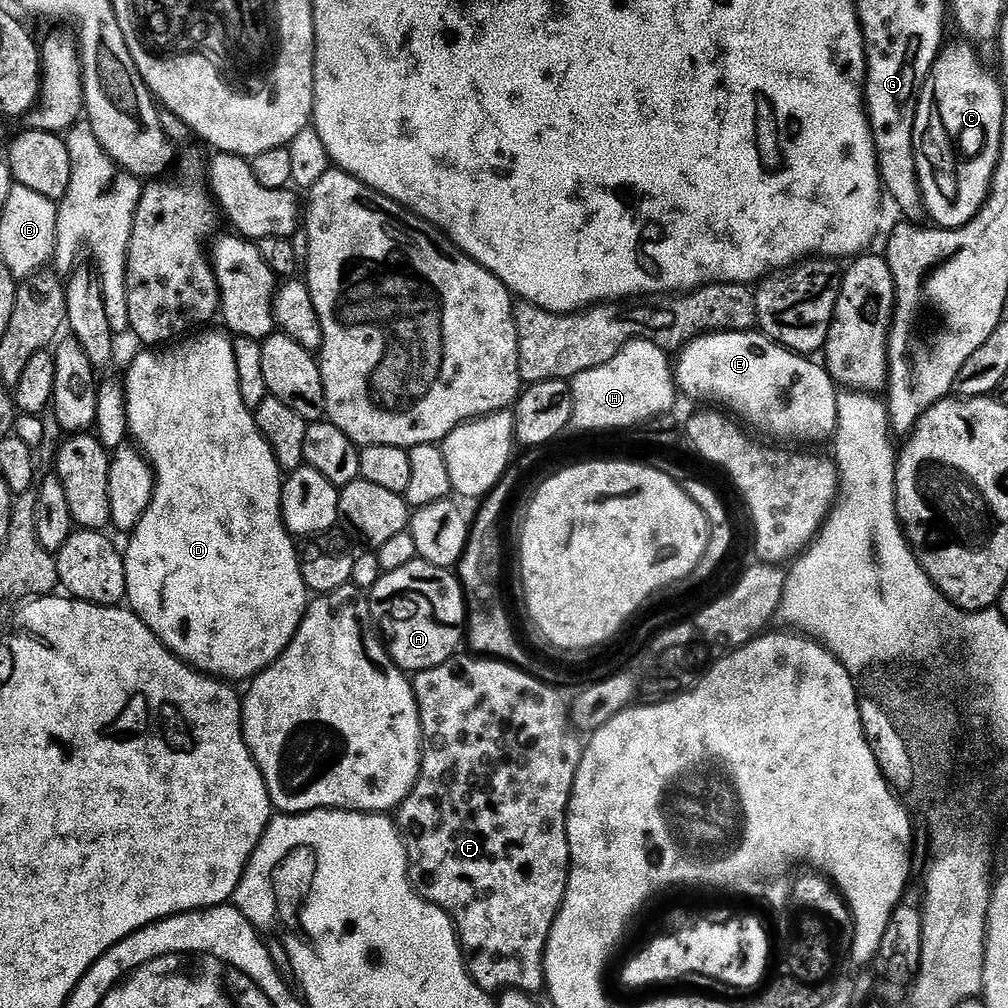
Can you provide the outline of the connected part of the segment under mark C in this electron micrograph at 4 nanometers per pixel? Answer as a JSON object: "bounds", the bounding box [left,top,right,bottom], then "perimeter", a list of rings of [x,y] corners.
{"bounds":[914,43,1006,228],"perimeter":[[[971,43],[950,44],[932,63],[930,74],[924,79],[924,86],[920,89],[914,122],[914,150],[927,215],[933,216],[937,220],[933,221],[939,227],[962,228],[977,216],[988,201],[988,193],[992,191],[992,175],[996,173],[996,164],[1000,160],[1006,92],[1001,88],[999,79],[993,73],[992,76],[988,73],[987,66],[980,61],[980,56],[971,48]]]}

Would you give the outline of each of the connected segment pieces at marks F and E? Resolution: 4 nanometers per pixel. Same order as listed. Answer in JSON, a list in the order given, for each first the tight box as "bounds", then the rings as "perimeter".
[{"bounds":[398,655,584,994],"perimeter":[[[457,655],[442,666],[417,672],[414,676],[414,691],[416,705],[420,711],[422,733],[420,777],[412,787],[412,793],[405,798],[398,809],[400,815],[398,827],[400,835],[404,837],[404,847],[408,850],[408,878],[423,900],[428,900],[442,909],[456,925],[456,935],[460,938],[460,947],[464,950],[468,970],[472,973],[476,985],[489,994],[496,994],[501,990],[540,994],[546,988],[544,982],[546,942],[564,901],[568,885],[568,869],[572,866],[568,845],[568,803],[572,797],[574,778],[584,749],[582,740],[575,736],[577,733],[568,732],[570,710],[566,704],[564,706],[563,698],[556,693],[557,689],[553,685],[544,683],[531,671],[518,668],[514,664],[495,658],[467,655]]]},{"bounds":[674,330,838,440],"perimeter":[[[759,330],[698,336],[684,345],[678,359],[674,364],[677,389],[692,400],[721,400],[741,421],[749,420],[776,436],[824,440],[836,431],[838,388],[827,367],[783,348]]]}]

